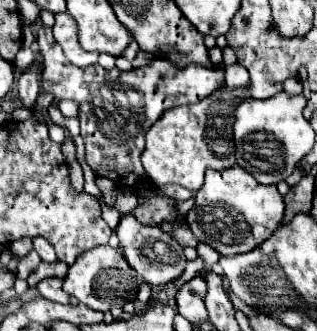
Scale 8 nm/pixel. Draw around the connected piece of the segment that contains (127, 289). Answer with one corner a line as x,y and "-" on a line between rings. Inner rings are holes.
97,246
81,254
75,264
69,266
69,274
63,278
63,290
93,310
119,312
125,302
135,300
137,296
137,274
119,250
111,246

